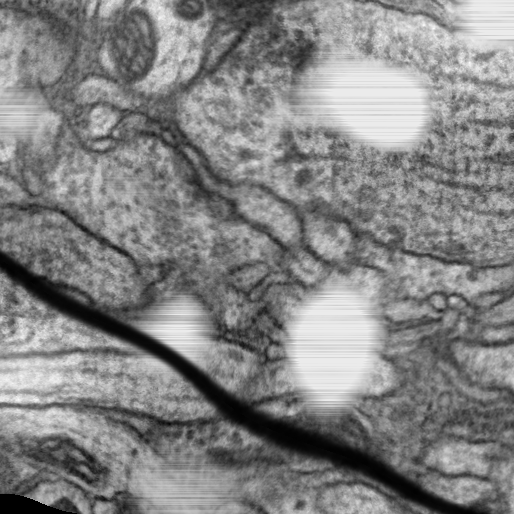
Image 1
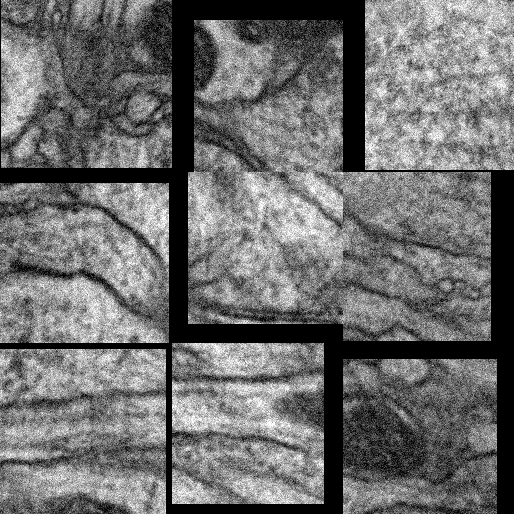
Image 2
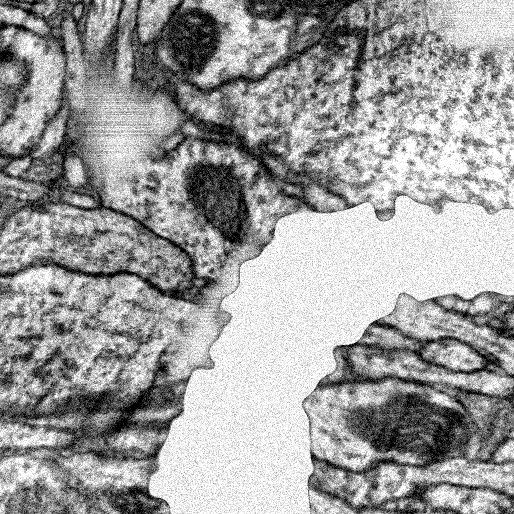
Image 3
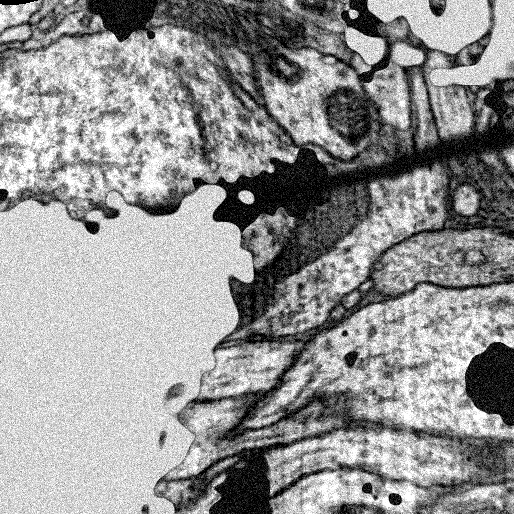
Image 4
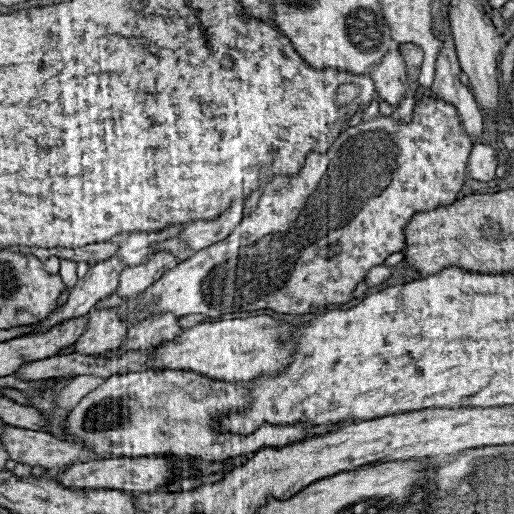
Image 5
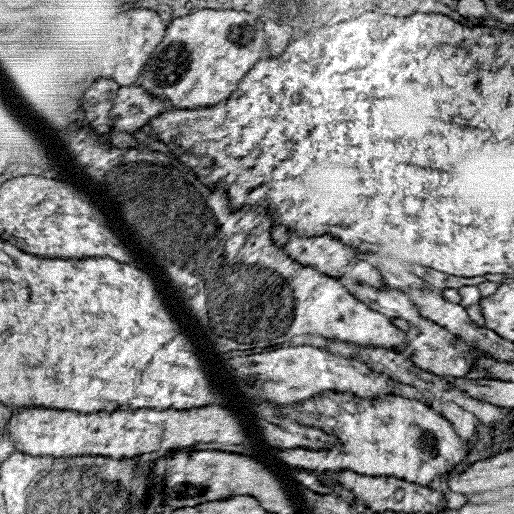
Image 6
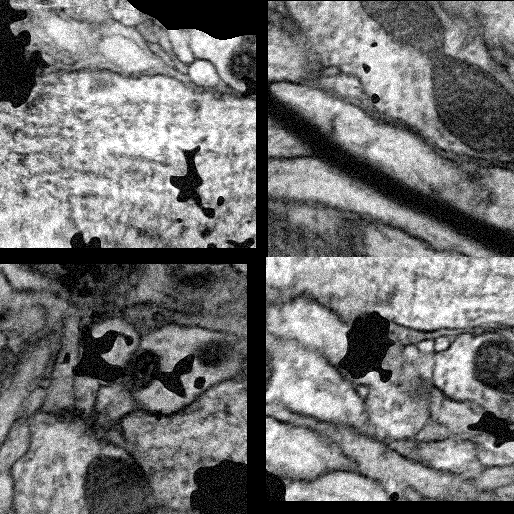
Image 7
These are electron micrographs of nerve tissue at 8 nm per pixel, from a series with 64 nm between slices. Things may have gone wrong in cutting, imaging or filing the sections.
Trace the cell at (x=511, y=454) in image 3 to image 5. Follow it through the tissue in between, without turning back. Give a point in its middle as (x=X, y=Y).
(x=23, y=417)

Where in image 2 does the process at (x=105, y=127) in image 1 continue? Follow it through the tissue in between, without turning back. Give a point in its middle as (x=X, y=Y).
(x=141, y=104)

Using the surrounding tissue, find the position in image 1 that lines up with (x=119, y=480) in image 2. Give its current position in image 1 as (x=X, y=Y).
(x=105, y=436)

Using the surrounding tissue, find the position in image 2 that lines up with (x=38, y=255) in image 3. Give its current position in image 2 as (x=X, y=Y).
(x=6, y=259)

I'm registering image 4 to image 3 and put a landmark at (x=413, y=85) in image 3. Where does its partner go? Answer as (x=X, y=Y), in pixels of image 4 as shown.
(x=132, y=137)

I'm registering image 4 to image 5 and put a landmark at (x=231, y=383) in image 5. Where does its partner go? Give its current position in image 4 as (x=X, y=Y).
(x=218, y=405)

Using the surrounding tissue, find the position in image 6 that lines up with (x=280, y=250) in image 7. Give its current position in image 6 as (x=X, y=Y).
(x=98, y=497)

